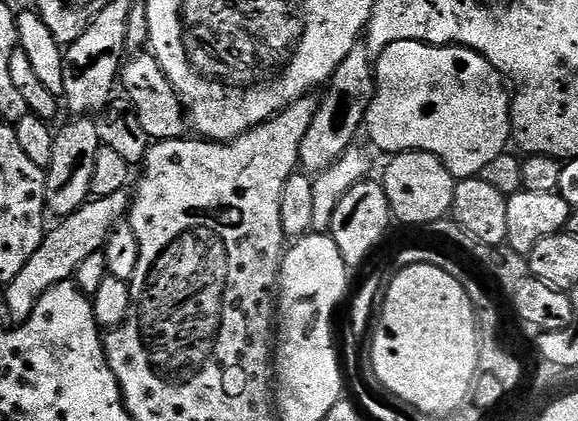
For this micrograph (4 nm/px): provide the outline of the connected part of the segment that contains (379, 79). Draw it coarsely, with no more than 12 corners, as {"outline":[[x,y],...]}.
{"outline":[[394,41],[364,127],[457,181],[509,150],[510,91],[477,51]]}

